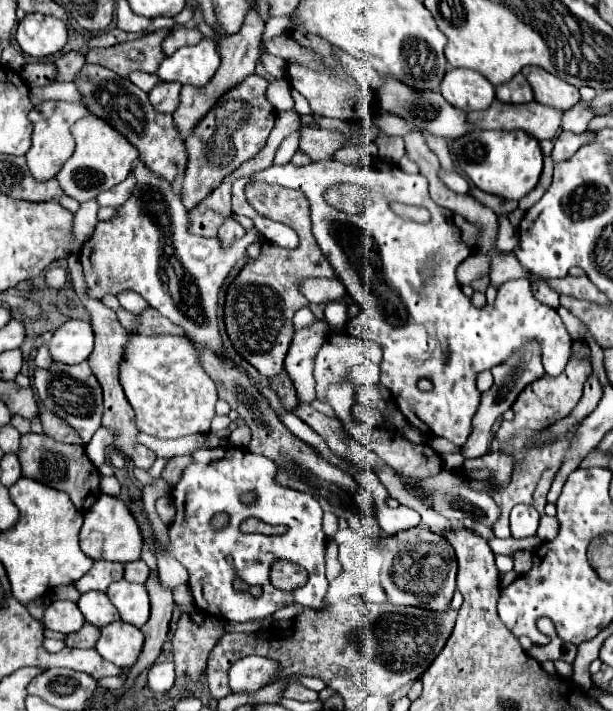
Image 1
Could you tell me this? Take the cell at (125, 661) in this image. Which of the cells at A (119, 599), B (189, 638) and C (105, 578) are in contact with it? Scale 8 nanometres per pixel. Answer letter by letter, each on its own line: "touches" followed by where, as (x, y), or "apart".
A: touches (129, 623)
B: apart
C: apart

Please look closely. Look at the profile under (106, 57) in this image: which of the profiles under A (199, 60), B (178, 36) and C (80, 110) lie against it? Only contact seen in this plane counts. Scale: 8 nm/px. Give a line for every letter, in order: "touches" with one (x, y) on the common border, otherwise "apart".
A: touches (160, 64)
B: touches (162, 41)
C: apart

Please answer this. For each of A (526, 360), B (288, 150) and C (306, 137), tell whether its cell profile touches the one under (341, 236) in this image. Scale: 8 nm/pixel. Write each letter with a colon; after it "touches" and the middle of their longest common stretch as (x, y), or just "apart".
A: touches (523, 350)
B: touches (281, 164)
C: touches (321, 160)

